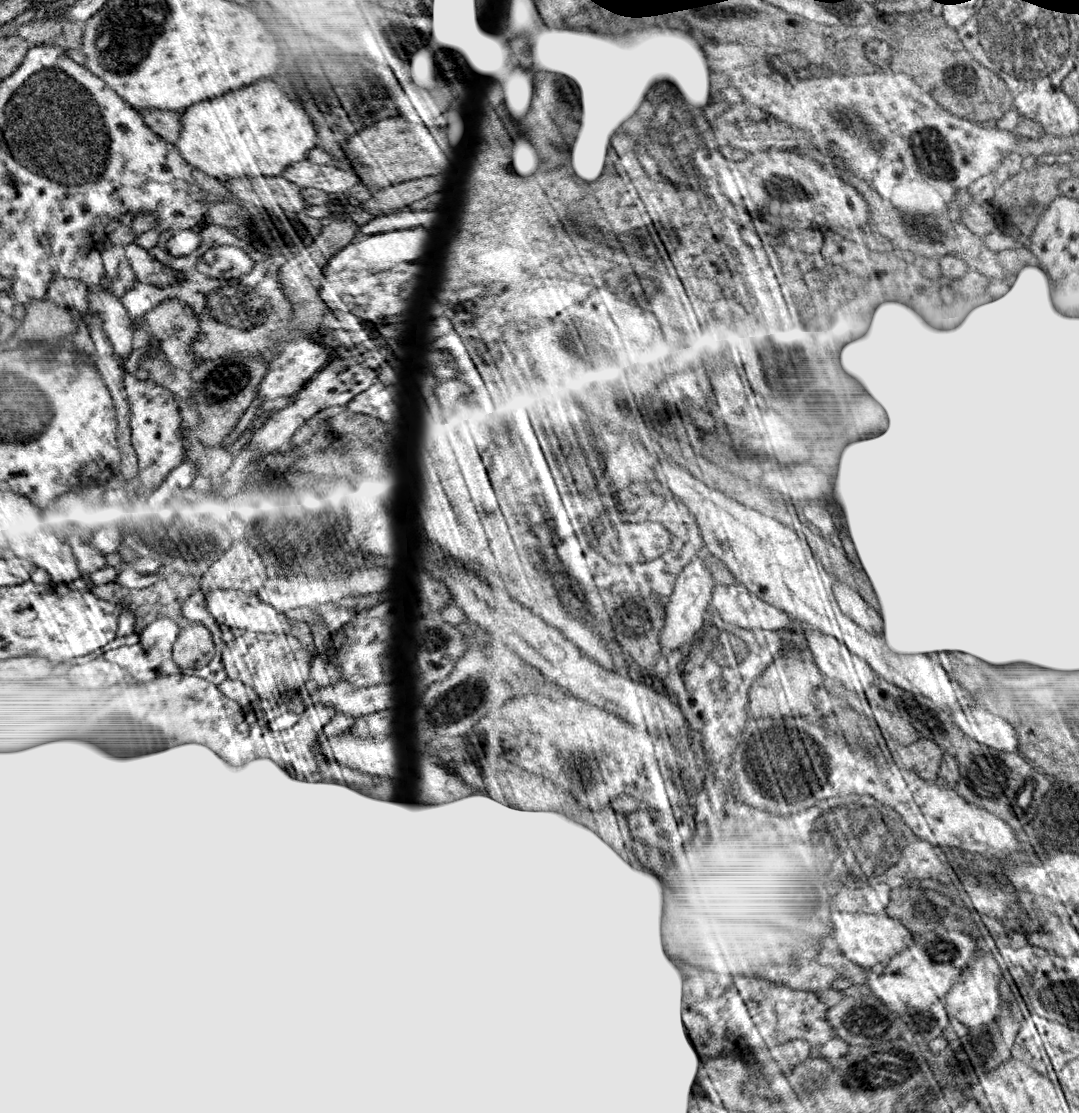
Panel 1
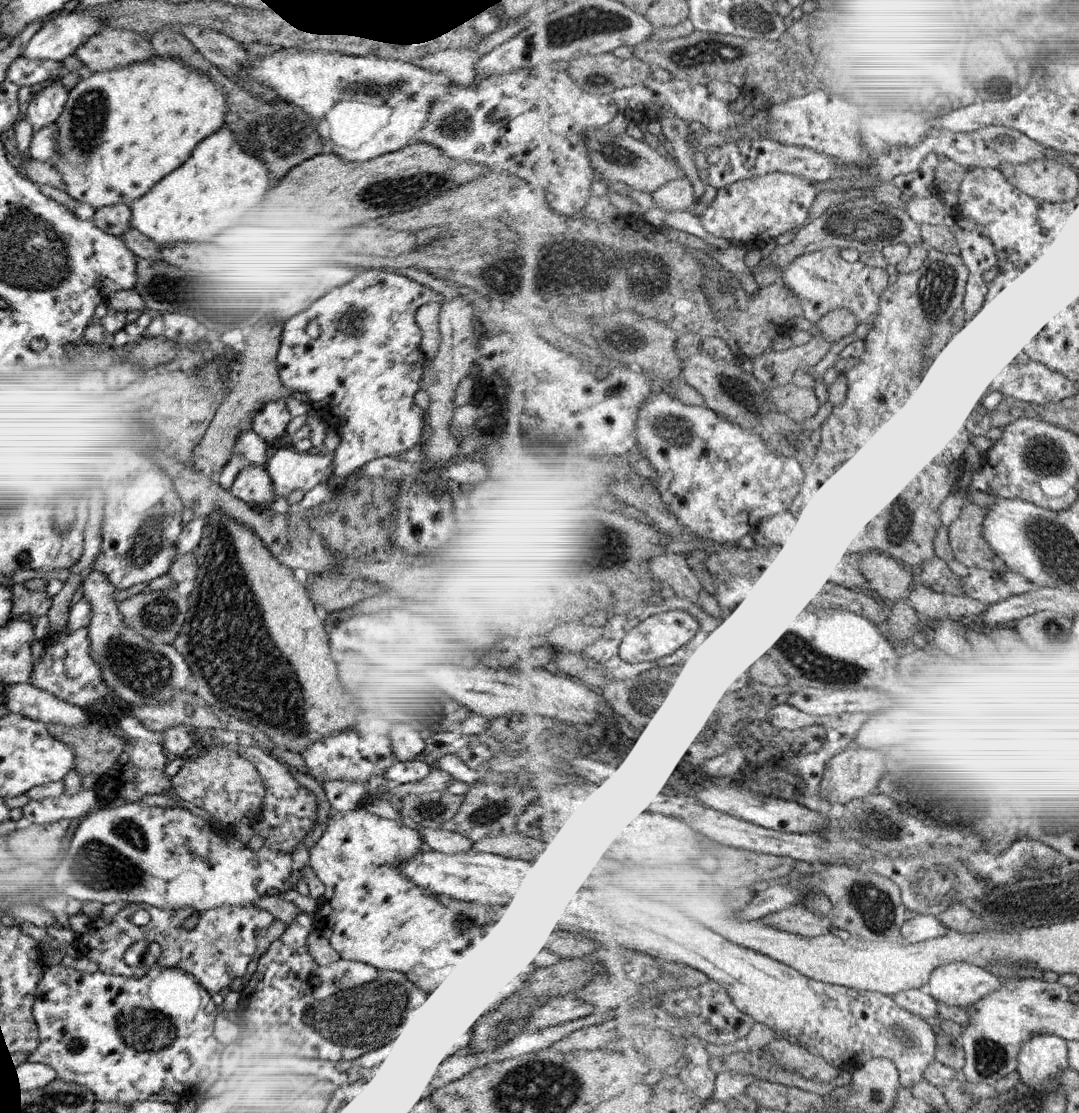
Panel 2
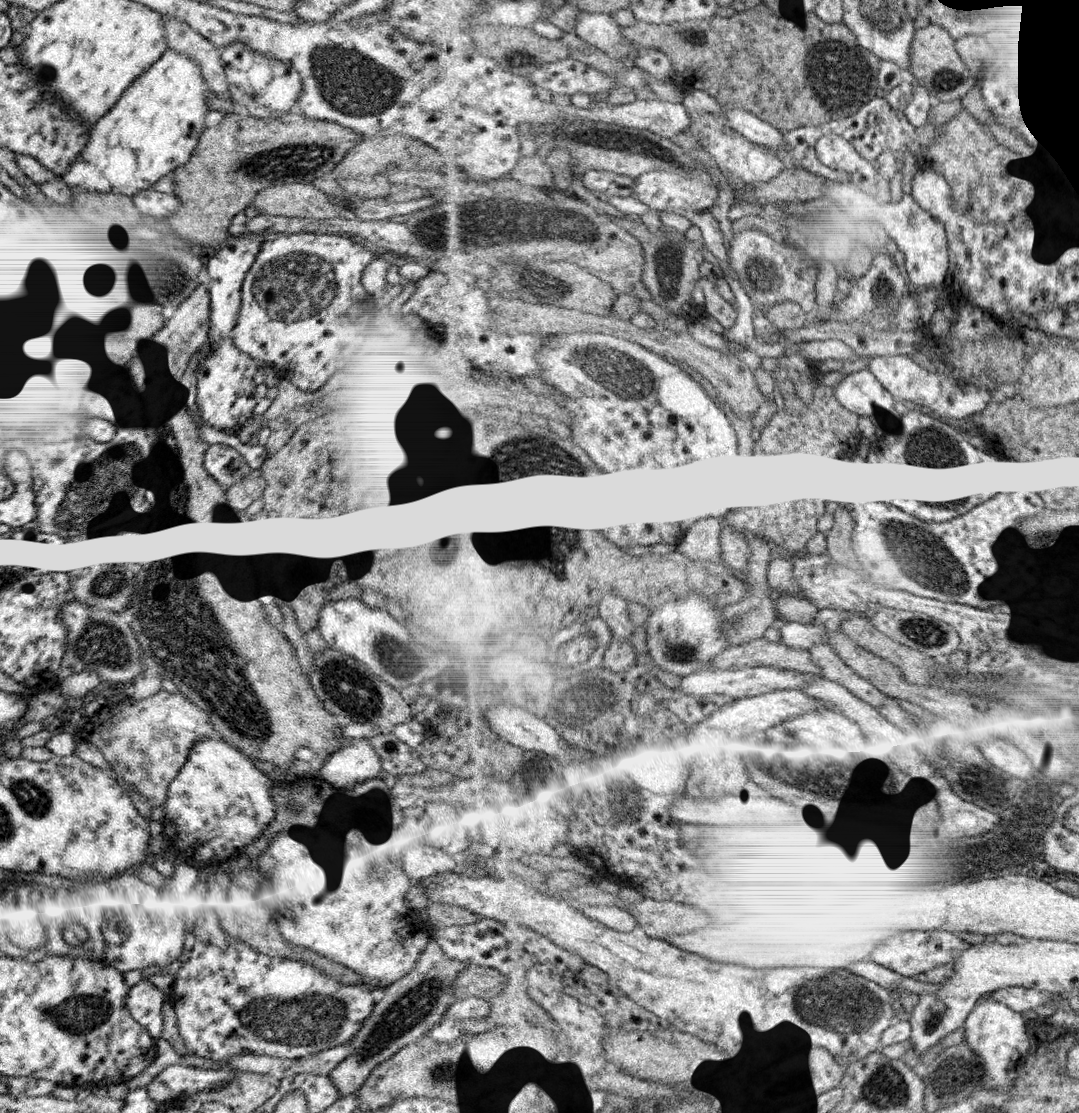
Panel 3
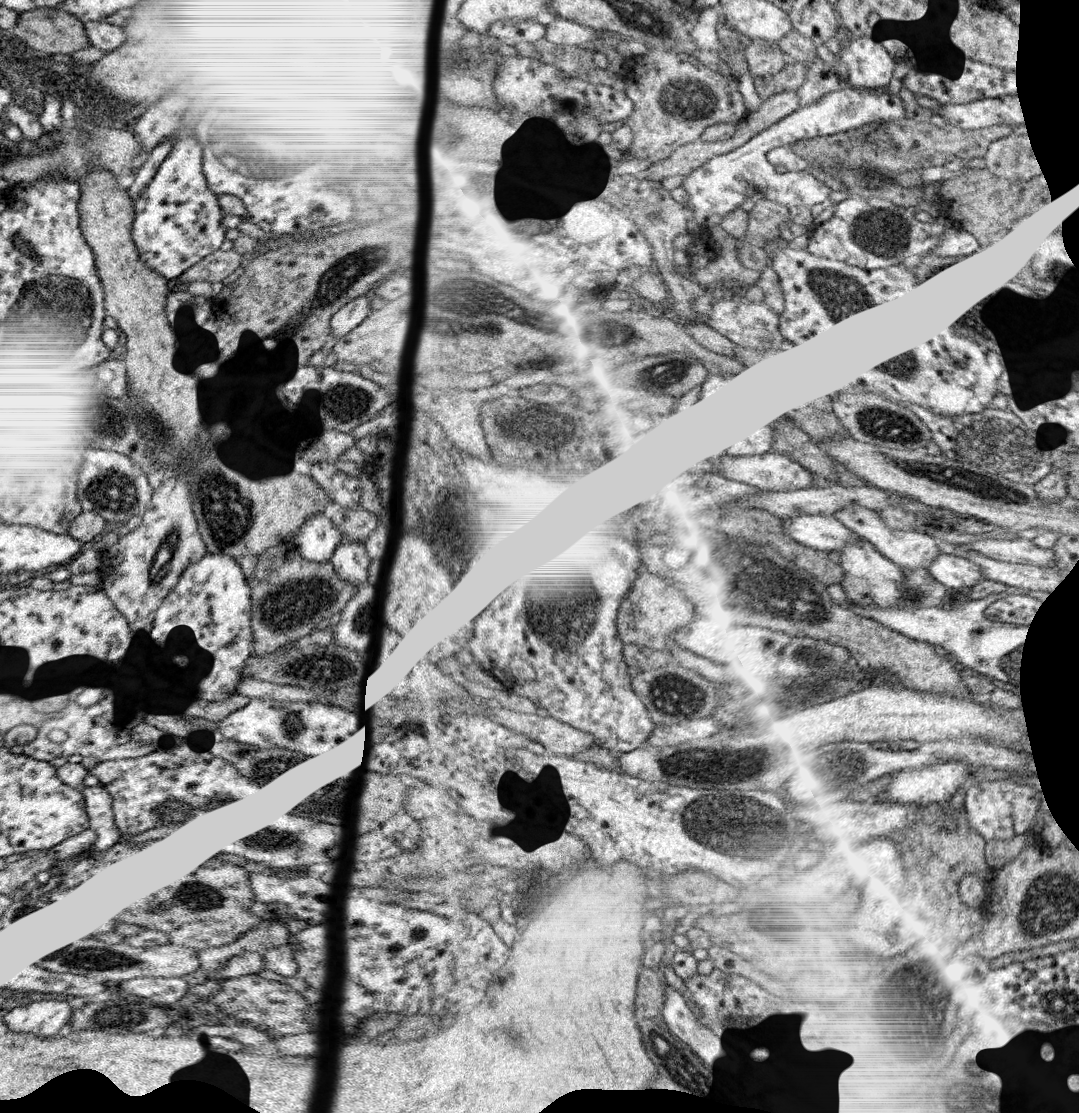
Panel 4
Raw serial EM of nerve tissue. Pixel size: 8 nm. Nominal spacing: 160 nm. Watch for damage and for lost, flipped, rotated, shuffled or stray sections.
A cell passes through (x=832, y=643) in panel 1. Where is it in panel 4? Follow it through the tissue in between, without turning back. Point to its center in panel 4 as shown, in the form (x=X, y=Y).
(x=825, y=533)

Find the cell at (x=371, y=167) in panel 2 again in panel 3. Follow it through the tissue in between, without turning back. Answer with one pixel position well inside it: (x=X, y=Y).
(x=243, y=155)

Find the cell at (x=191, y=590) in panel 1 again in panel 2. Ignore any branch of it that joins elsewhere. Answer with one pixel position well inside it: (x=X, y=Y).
(x=96, y=748)

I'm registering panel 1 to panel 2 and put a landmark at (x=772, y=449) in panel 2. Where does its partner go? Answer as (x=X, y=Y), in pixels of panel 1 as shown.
(x=800, y=408)

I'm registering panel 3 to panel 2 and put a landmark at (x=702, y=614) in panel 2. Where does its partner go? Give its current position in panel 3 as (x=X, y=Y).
(x=613, y=621)

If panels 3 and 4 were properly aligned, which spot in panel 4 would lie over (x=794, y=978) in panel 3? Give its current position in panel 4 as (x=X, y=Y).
(x=685, y=798)

